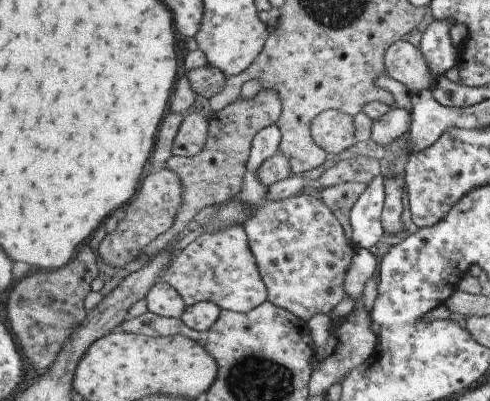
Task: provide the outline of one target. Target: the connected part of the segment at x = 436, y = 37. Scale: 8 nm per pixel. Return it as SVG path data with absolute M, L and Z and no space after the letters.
M434 18L423 32L419 48L430 65L432 77L440 77L450 71L459 59L460 53L452 45L452 35L450 35L454 23L456 23L454 19L440 21Z

